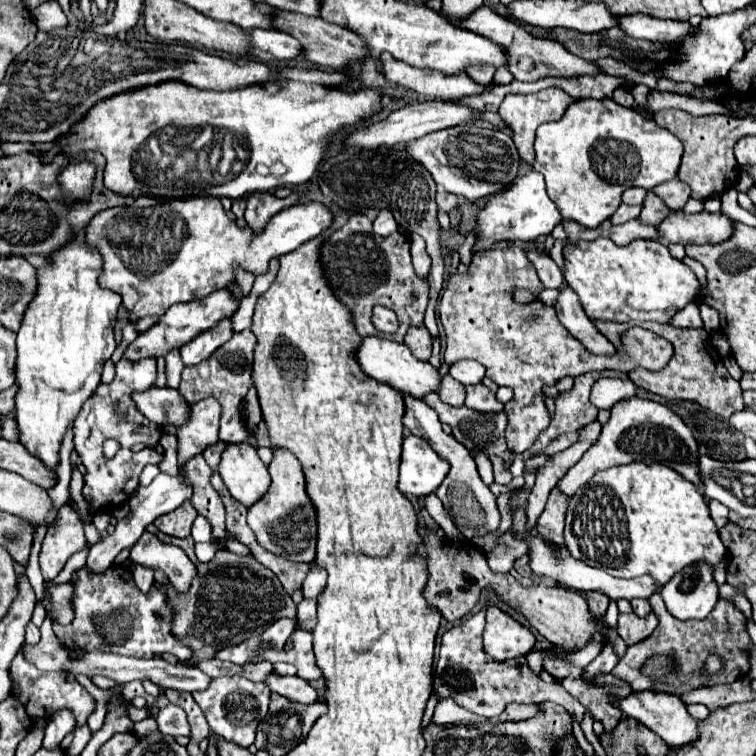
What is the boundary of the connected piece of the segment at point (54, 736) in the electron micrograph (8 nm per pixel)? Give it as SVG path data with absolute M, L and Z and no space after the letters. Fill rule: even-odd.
M61 710L57 712L57 718L51 716L49 718L49 724L47 724L47 730L45 730L45 740L43 740L43 746L47 750L57 750L57 746L61 744L61 740L73 732L75 728L75 718L69 710Z

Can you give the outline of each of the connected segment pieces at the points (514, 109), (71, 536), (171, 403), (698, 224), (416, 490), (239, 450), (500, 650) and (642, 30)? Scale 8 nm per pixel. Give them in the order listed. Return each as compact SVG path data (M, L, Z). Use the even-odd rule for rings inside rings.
M545 88L541 92L535 94L507 94L505 100L499 106L499 116L503 118L503 122L511 128L513 132L513 142L519 150L519 156L527 162L533 164L535 156L533 156L533 140L535 140L535 130L545 124L545 122L553 122L559 120L565 112L565 108L573 102L573 98L563 92L561 88Z
M59 508L55 524L49 528L39 554L41 574L45 582L53 580L65 562L87 546L83 532L79 532L79 516L73 508Z
M151 388L147 392L133 394L133 400L149 420L161 426L183 426L183 422L187 422L187 414L191 414L191 406L185 404L179 390L173 388Z
M671 212L657 226L657 234L663 244L707 244L721 242L731 236L731 218L721 212L709 214L685 214Z
M407 436L403 440L403 456L401 456L401 474L399 474L399 490L403 494L427 496L433 494L443 478L447 476L447 462L439 458L423 438Z
M247 442L227 444L217 472L221 474L231 496L247 508L259 502L259 498L263 498L271 486L267 466L257 456L257 450Z
M499 606L487 610L487 626L483 632L485 652L495 660L509 660L515 656L525 656L535 646L535 634L503 612Z
M645 14L619 16L619 28L631 38L645 38L653 42L675 42L693 32L689 22L657 20Z

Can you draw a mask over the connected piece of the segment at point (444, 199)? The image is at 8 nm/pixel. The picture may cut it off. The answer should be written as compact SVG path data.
M445 190L437 192L437 206L443 212L451 212L453 208L457 208L457 198L453 194L447 194Z

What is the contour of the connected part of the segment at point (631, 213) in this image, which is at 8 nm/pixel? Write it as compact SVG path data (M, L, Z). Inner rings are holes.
M621 204L621 206L617 208L617 212L615 212L609 220L615 222L615 224L623 224L623 222L627 222L627 220L637 218L637 216L639 216L639 210L641 210L641 206L627 206L627 204Z

